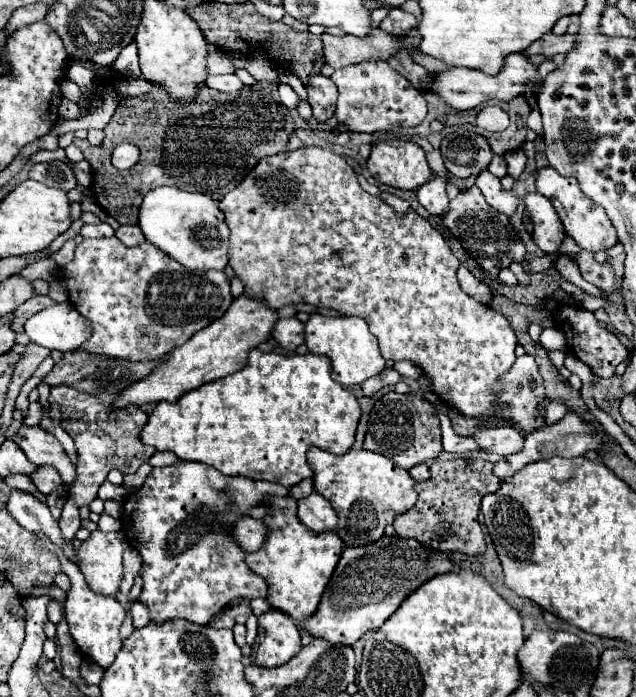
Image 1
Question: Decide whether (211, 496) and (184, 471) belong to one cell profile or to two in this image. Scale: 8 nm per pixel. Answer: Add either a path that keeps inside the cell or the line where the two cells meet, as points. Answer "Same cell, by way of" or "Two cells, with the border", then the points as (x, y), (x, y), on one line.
Same cell, by way of (197, 482)

